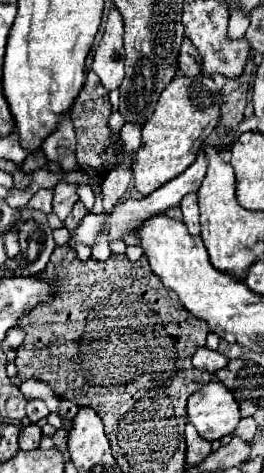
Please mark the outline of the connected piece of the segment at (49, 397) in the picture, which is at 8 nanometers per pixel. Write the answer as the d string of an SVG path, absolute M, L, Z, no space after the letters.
M27 379L25 383L19 385L19 389L21 389L21 393L23 393L27 399L41 399L41 401L47 403L47 407L49 407L51 413L61 415L61 413L59 413L61 409L59 397L57 397L57 393L55 393L45 381L39 381L39 379Z

